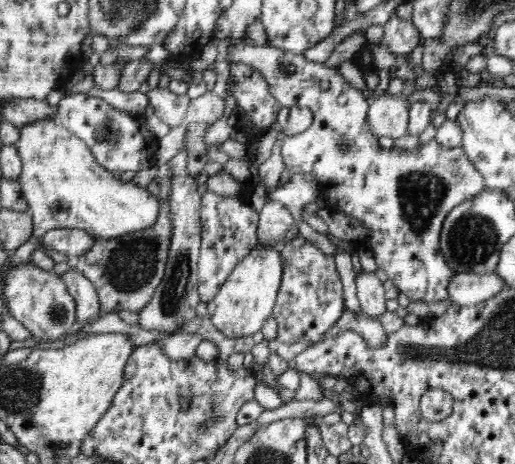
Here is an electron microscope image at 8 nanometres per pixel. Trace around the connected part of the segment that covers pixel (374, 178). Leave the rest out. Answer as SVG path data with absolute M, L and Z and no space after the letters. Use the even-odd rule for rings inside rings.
M249 38L237 42L237 44L231 44L227 49L228 52L228 61L229 64L249 64L252 68L257 69L270 86L270 93L273 95L273 98L277 100L280 106L301 106L307 107L312 112L313 120L312 125L301 134L295 136L285 136L283 143L281 145L281 154L283 162L287 170L290 173L309 173L313 174L319 183L318 186L318 196L323 200L326 207L329 207L331 210L336 212L342 212L355 220L358 220L365 228L368 230L366 232L366 238L363 238L363 244L359 246L366 246L373 252L377 267L381 270L384 270L389 276L388 280L399 289L399 292L402 292L407 296L409 301L421 301L427 303L427 305L443 300L450 300L448 294L448 285L451 283L452 276L455 276L456 273L449 268L448 263L445 261L445 257L439 249L440 234L441 228L443 226L443 220L447 218L447 214L453 210L458 204L465 202L466 200L476 197L480 192L483 192L485 188L485 181L483 180L483 175L477 171L475 163L467 157L467 153L463 151L462 146L456 146L455 148L443 147L443 145L437 143L437 139L429 140L426 144L417 145L413 149L403 149L403 148L382 148L379 145L377 135L371 131L371 127L367 125L367 112L369 112L369 103L367 99L363 96L363 93L359 89L353 88L353 86L345 80L343 75L333 68L328 68L324 64L318 64L309 62L307 58L303 55L293 54L292 52L285 52L277 47L272 47L269 45L257 46L253 44L253 41Z

